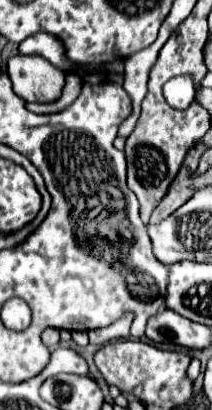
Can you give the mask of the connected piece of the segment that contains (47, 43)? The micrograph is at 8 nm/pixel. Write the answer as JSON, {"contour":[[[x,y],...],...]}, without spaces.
{"contour":[[[36,33],[36,35],[28,37],[28,39],[24,39],[18,49],[20,49],[20,53],[24,53],[24,55],[40,55],[40,57],[44,57],[46,61],[50,61],[52,65],[56,65],[58,69],[64,69],[64,67],[70,67],[72,71],[76,69],[74,63],[66,61],[62,41],[60,41],[60,39],[54,39],[52,35]]]}

